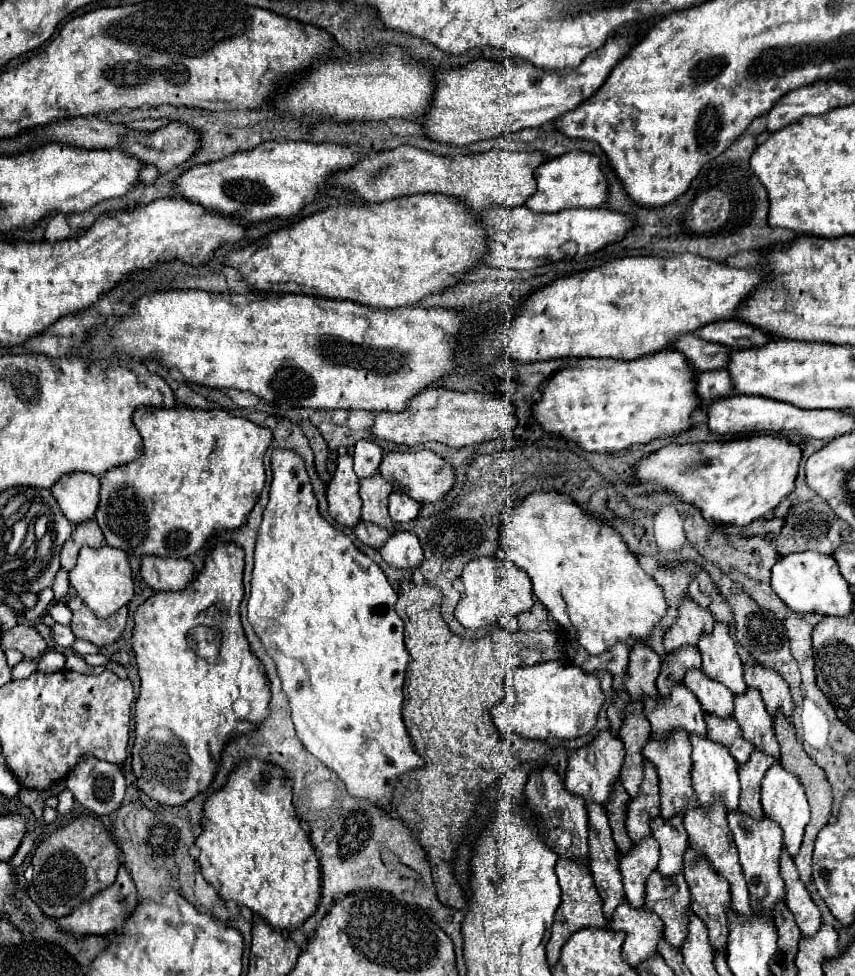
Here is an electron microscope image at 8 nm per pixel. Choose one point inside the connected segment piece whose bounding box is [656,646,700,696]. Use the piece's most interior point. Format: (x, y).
(674, 667)

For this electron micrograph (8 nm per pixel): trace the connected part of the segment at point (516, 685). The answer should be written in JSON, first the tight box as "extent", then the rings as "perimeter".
{"extent":[490,660,604,740],"perimeter":[[[548,660],[534,666],[518,666],[512,672],[512,690],[516,692],[516,702],[509,708],[506,699],[490,710],[496,728],[502,736],[518,734],[530,740],[568,740],[588,734],[594,728],[598,712],[604,704],[604,694],[600,690],[600,680],[572,664],[562,664]]]}

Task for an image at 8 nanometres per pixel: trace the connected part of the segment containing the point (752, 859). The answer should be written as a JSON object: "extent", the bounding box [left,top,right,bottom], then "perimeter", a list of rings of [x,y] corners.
{"extent":[728,810,786,914],"perimeter":[[[732,810],[732,814],[728,814],[728,824],[730,824],[730,830],[734,834],[734,842],[738,846],[738,852],[740,852],[740,864],[742,864],[742,870],[744,870],[744,876],[746,876],[746,882],[750,888],[752,906],[762,902],[764,910],[768,914],[772,914],[774,904],[778,900],[782,900],[786,894],[784,892],[784,880],[780,878],[782,830],[768,816],[764,816],[760,820],[744,818],[744,814],[740,814],[740,810]]]}

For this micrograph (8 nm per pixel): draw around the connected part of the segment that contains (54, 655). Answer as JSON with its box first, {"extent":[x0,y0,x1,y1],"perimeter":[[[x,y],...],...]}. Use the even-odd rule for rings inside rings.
{"extent":[38,650,66,673],"perimeter":[[[48,650],[48,652],[44,652],[44,656],[38,662],[38,670],[44,673],[60,672],[60,670],[64,670],[64,662],[66,662],[66,656],[62,652]]]}

